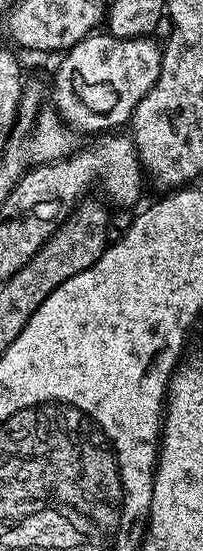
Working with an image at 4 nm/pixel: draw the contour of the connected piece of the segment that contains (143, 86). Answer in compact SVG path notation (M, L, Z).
M91 34L61 57L54 76L54 104L71 129L106 134L127 123L136 106L152 90L162 65L162 48L154 38L130 40L109 34Z

